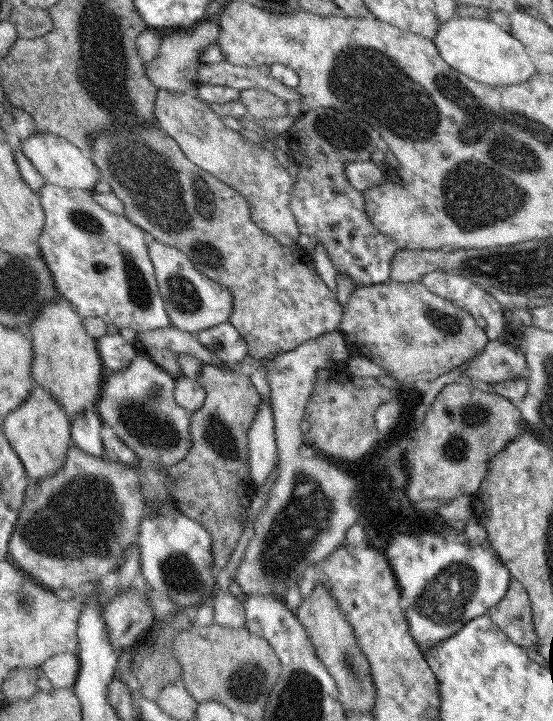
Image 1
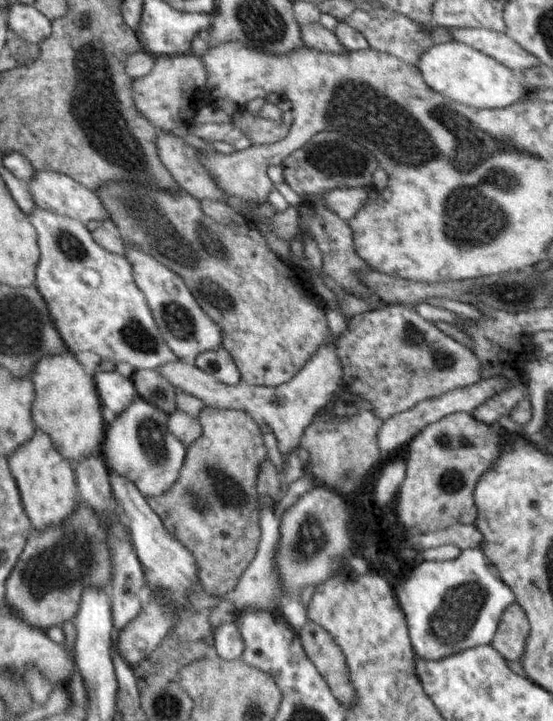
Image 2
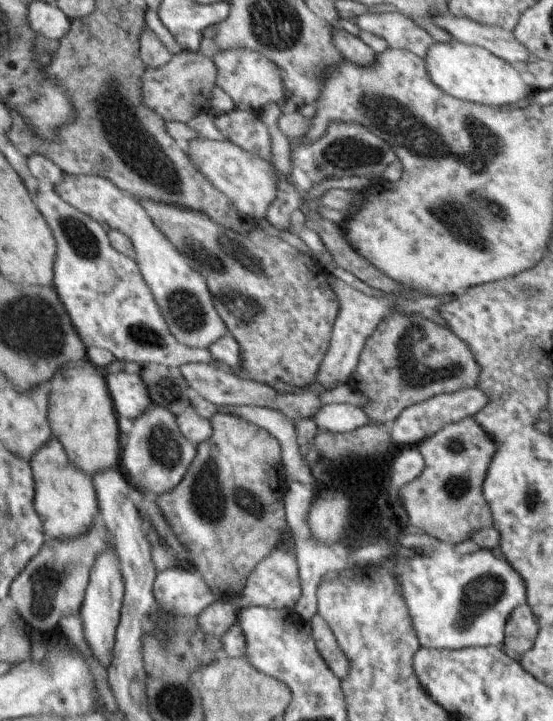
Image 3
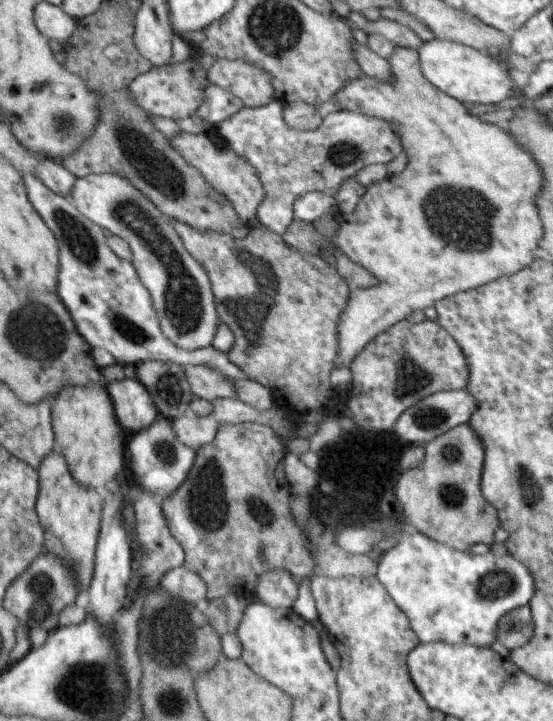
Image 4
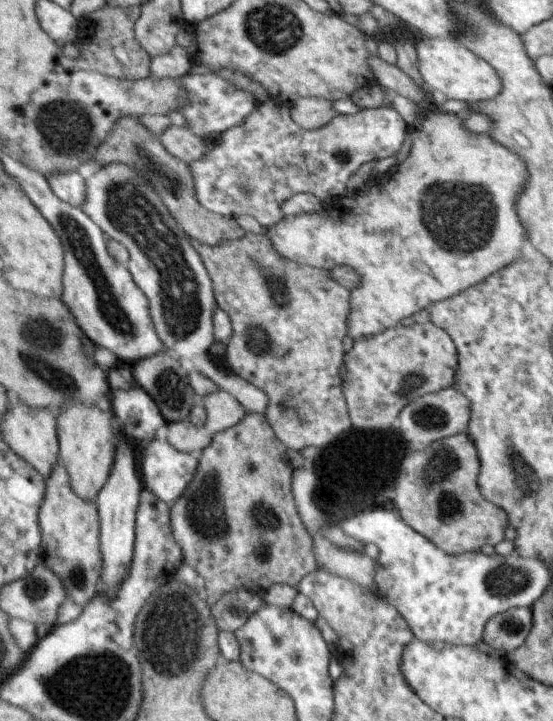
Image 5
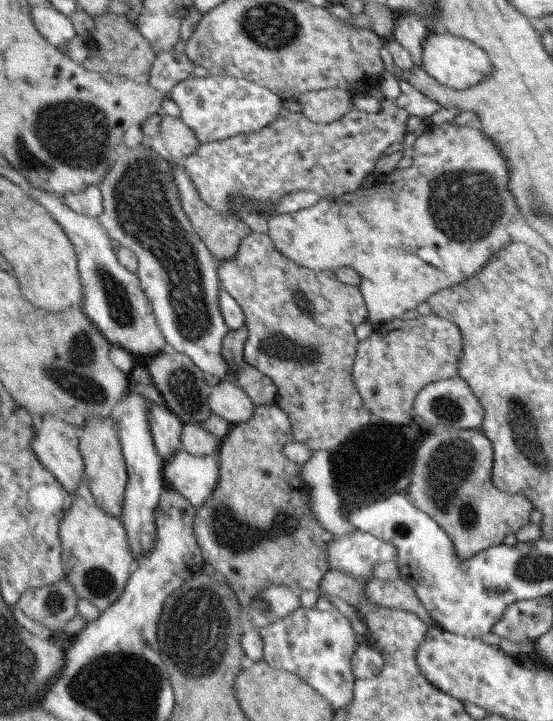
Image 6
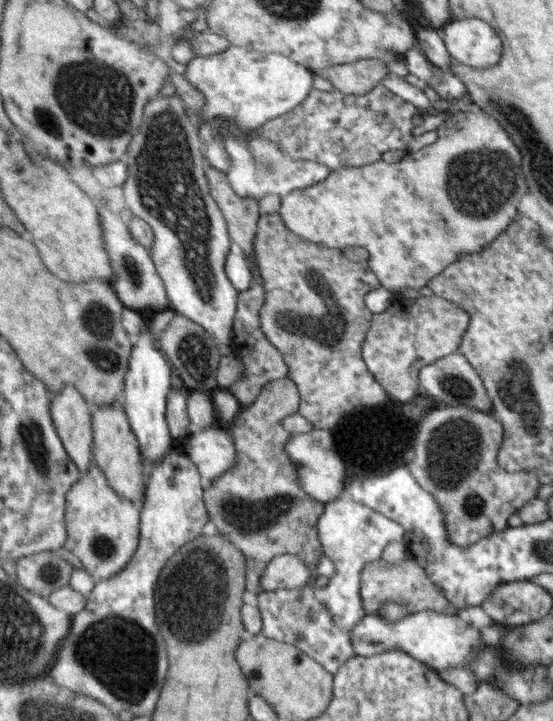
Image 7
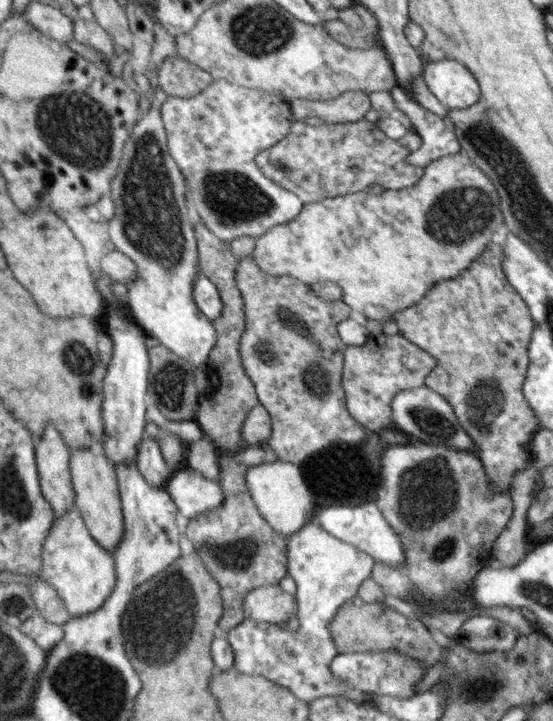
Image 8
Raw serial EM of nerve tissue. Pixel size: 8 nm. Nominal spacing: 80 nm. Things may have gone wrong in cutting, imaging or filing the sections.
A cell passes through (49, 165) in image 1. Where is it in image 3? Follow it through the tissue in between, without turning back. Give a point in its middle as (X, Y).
(182, 292)

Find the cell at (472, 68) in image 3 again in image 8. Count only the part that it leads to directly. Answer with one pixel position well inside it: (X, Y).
(455, 88)

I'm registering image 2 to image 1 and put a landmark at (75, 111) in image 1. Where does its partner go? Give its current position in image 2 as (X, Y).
(67, 144)

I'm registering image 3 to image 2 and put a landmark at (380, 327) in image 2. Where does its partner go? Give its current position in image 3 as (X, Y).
(392, 325)

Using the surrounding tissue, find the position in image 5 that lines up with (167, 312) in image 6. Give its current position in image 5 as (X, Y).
(155, 311)

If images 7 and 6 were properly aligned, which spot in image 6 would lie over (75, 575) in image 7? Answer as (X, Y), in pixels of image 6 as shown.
(75, 612)

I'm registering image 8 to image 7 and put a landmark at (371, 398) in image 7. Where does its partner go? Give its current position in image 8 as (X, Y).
(345, 432)

